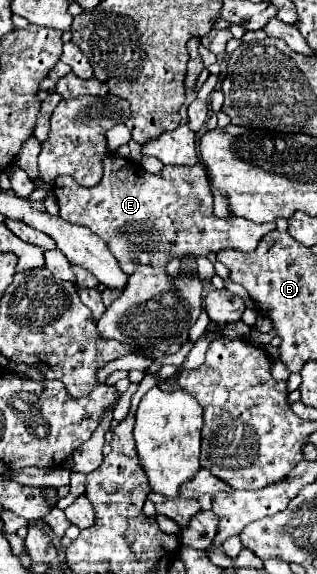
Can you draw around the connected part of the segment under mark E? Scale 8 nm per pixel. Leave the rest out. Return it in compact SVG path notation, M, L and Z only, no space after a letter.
M113 154L103 160L103 172L105 172L103 180L95 188L83 188L71 176L59 176L53 182L53 192L59 206L59 216L71 224L87 226L91 228L91 232L101 236L125 274L133 274L139 266L167 268L169 260L173 258L209 256L211 252L219 252L221 248L237 248L239 252L253 252L259 240L275 228L275 222L255 224L255 222L247 222L247 218L235 218L235 216L229 216L227 220L219 220L213 214L213 194L207 186L205 170L199 164L163 166L159 174L149 174L141 168L141 164Z

